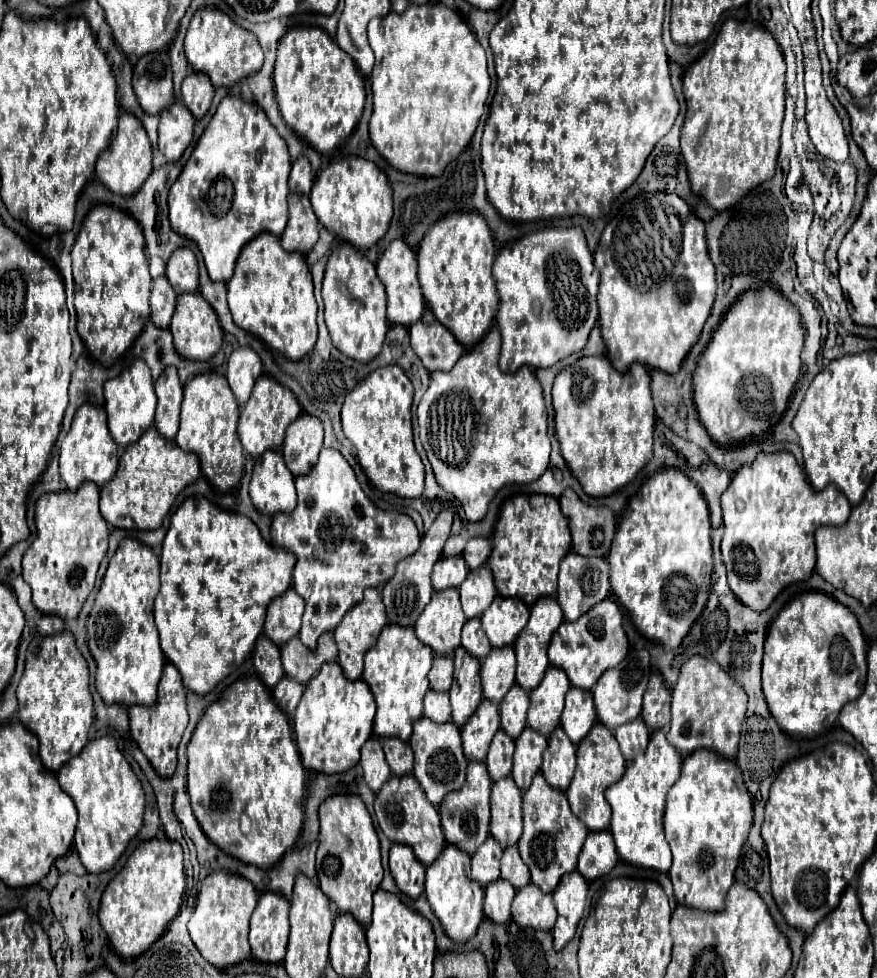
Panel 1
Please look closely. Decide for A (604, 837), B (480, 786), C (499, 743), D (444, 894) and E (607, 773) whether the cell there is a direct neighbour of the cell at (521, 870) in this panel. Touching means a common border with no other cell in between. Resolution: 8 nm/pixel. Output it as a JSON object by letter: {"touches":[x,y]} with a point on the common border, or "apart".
{"A":"apart","B":"apart","C":"apart","D":"apart","E":"apart"}

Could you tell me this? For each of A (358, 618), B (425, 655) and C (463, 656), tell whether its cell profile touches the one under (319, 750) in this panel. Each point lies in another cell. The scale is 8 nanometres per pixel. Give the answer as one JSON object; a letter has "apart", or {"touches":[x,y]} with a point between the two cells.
{"A":{"touches":[344,674]},"B":{"touches":[374,701]},"C":"apart"}

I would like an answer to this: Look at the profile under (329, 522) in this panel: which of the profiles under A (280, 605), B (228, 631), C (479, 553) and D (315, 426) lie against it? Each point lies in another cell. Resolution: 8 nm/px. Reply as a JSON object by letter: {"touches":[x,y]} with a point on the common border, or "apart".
{"A":{"touches":[304,607]},"B":{"touches":[290,553]},"C":"apart","D":{"touches":[312,466]}}

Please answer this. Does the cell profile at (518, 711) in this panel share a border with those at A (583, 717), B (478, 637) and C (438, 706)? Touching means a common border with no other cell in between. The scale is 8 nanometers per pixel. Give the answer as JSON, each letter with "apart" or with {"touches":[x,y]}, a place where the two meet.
{"A":"apart","B":"apart","C":"apart"}

